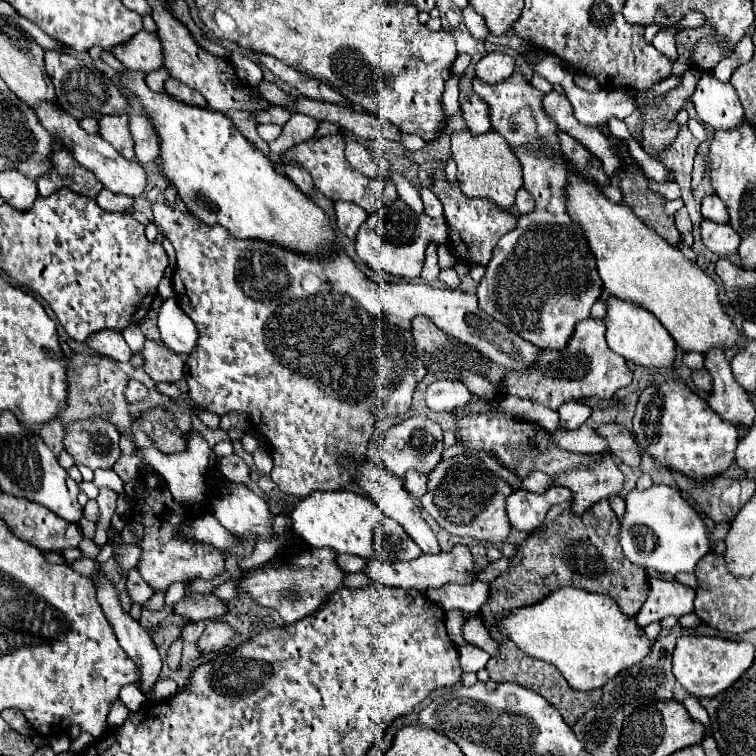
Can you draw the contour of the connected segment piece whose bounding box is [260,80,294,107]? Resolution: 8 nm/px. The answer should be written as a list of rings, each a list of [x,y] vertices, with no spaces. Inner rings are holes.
[[[268,80],[260,84],[260,92],[265,97],[266,100],[274,105],[280,105],[283,107],[292,106],[294,103],[294,97],[280,88],[276,88],[274,84],[270,84]]]

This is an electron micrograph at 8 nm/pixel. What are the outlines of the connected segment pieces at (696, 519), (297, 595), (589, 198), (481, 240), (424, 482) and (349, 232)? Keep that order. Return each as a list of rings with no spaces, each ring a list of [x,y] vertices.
[[[650,486],[648,490],[630,490],[626,494],[626,512],[620,518],[618,540],[624,556],[646,570],[660,574],[694,572],[696,562],[710,552],[708,530],[698,512],[670,486]]]
[[[300,550],[298,554],[290,558],[286,558],[286,564],[276,566],[276,568],[268,568],[268,570],[248,570],[244,582],[242,582],[242,590],[248,592],[260,606],[270,606],[274,610],[278,610],[280,618],[286,624],[294,624],[302,618],[306,618],[308,614],[316,612],[316,608],[320,608],[328,594],[332,594],[334,590],[342,588],[342,576],[344,572],[336,568],[336,554],[334,552],[326,552],[326,550]]]
[[[568,176],[568,182],[570,182],[568,192],[566,192],[568,194],[566,196],[568,212],[570,212],[572,220],[576,220],[580,224],[580,228],[584,230],[584,234],[588,238],[590,250],[596,256],[596,264],[598,264],[600,278],[604,282],[604,290],[608,290],[612,296],[616,296],[620,300],[634,302],[634,304],[646,308],[648,312],[652,312],[684,352],[706,354],[712,348],[726,350],[726,348],[736,346],[740,332],[734,326],[734,322],[730,320],[730,316],[724,312],[724,306],[718,298],[718,284],[708,274],[704,274],[696,262],[690,262],[688,258],[684,258],[678,248],[674,248],[670,242],[666,242],[654,230],[646,228],[646,224],[642,224],[642,220],[638,220],[638,216],[634,216],[630,206],[610,202],[590,182],[574,180],[574,176]]]
[[[432,170],[432,192],[440,198],[442,206],[444,206],[444,218],[448,216],[446,224],[450,230],[450,240],[448,240],[448,248],[452,250],[452,254],[468,264],[480,264],[486,266],[492,258],[492,248],[498,244],[498,240],[508,234],[510,230],[516,228],[518,216],[514,214],[512,208],[504,210],[498,204],[494,204],[490,198],[468,198],[466,194],[462,194],[458,182],[450,184],[446,178],[444,170]]]
[[[406,472],[404,474],[404,488],[414,496],[414,498],[422,498],[428,490],[428,476],[420,474],[420,472]]]
[[[334,202],[334,212],[336,212],[336,228],[350,240],[354,240],[356,230],[360,228],[360,224],[366,220],[368,214],[350,202]]]

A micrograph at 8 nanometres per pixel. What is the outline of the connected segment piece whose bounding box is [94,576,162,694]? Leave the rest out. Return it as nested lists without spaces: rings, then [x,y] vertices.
[[[96,576],[94,582],[96,582],[96,592],[98,592],[98,602],[100,602],[100,606],[102,606],[104,614],[106,614],[106,618],[110,620],[110,624],[112,624],[116,636],[118,636],[120,646],[122,646],[124,652],[134,660],[134,664],[136,664],[136,668],[138,668],[138,672],[140,672],[138,688],[140,688],[144,694],[148,694],[148,692],[154,688],[156,680],[158,680],[158,674],[160,674],[160,668],[162,668],[162,658],[160,658],[160,654],[158,654],[154,642],[152,642],[152,638],[148,636],[148,632],[146,632],[136,620],[132,620],[128,612],[124,612],[124,610],[120,608],[118,592],[116,592],[114,584],[108,582],[108,580],[104,580],[104,578],[98,578],[98,576]]]

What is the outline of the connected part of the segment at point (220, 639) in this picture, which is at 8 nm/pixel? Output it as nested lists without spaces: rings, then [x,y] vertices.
[[[210,622],[204,630],[204,634],[198,638],[198,648],[204,656],[218,654],[232,638],[234,638],[234,630],[228,624]]]

